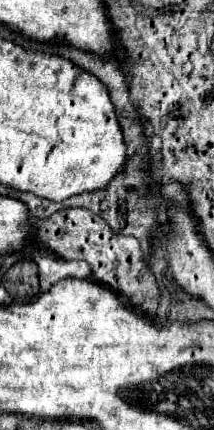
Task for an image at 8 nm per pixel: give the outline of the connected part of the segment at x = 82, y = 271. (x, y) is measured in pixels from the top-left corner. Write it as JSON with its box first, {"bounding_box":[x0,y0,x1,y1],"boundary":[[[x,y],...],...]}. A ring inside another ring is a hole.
{"bounding_box":[54,259,92,283],"boundary":[[[54,259],[54,283],[64,277],[76,277],[76,279],[90,279],[92,267],[84,261],[64,261]]]}

